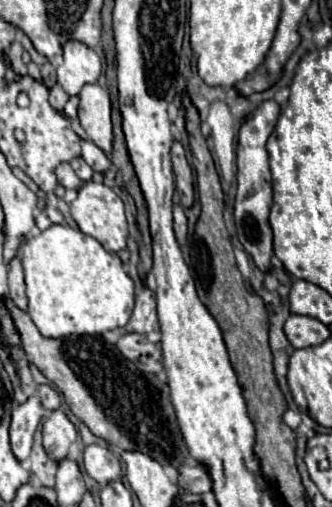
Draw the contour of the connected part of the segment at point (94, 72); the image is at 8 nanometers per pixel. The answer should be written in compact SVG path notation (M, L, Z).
M80 41L64 45L64 63L58 67L58 83L68 95L78 95L86 83L96 83L102 73L100 57Z

